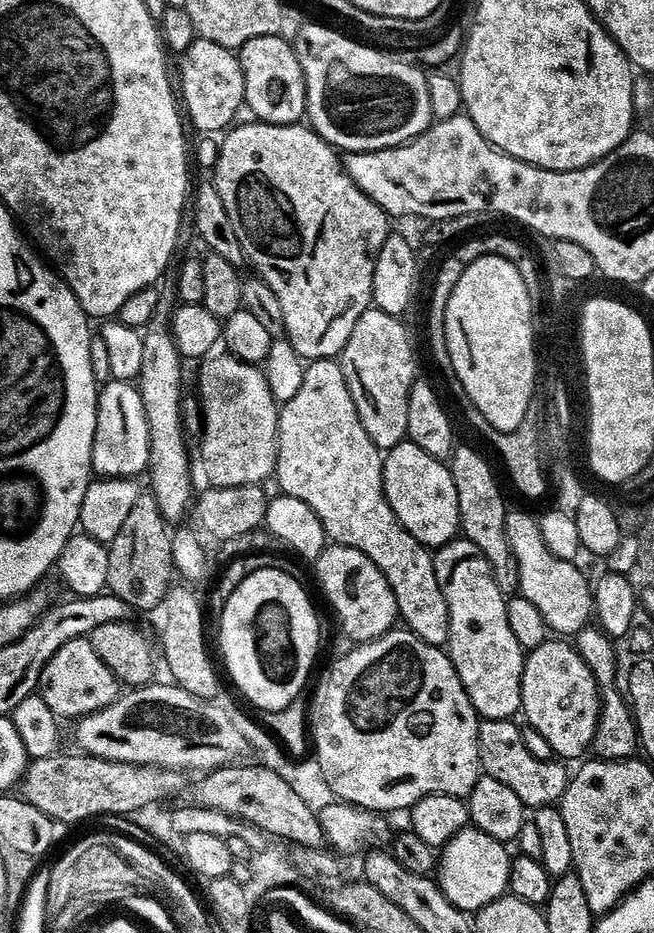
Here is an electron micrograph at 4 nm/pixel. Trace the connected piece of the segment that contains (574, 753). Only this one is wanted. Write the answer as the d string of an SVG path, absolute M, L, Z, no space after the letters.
M552 639L556 640L548 640L527 653L522 674L522 716L561 761L580 762L589 755L598 730L600 685L580 652L567 639Z

